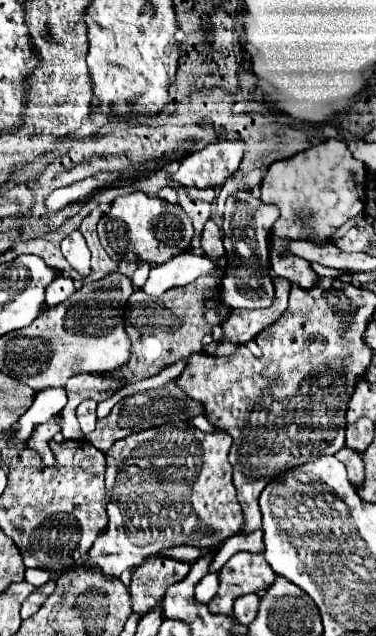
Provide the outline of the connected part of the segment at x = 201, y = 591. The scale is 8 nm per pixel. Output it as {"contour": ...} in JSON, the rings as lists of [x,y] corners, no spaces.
{"contour":[[[207,574],[207,576],[195,586],[195,600],[199,600],[201,604],[209,604],[211,598],[215,596],[217,588],[219,588],[217,574]]]}

